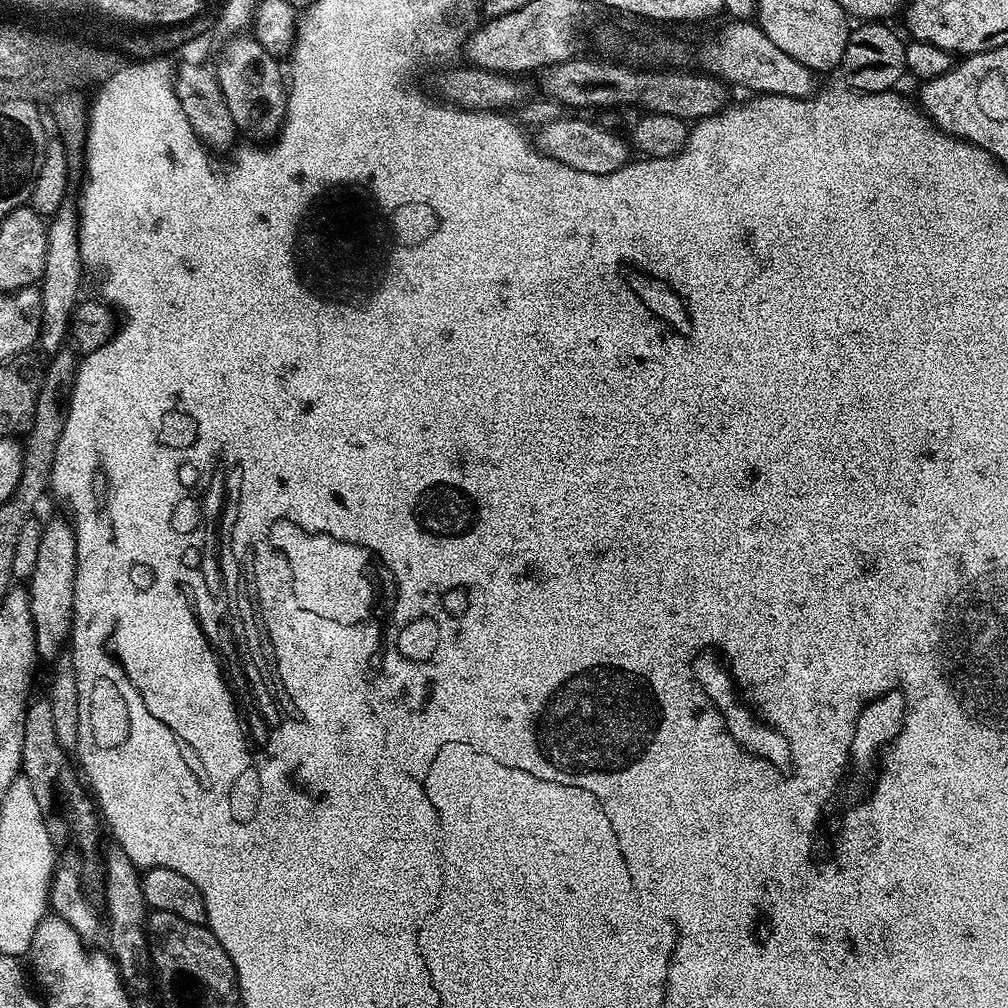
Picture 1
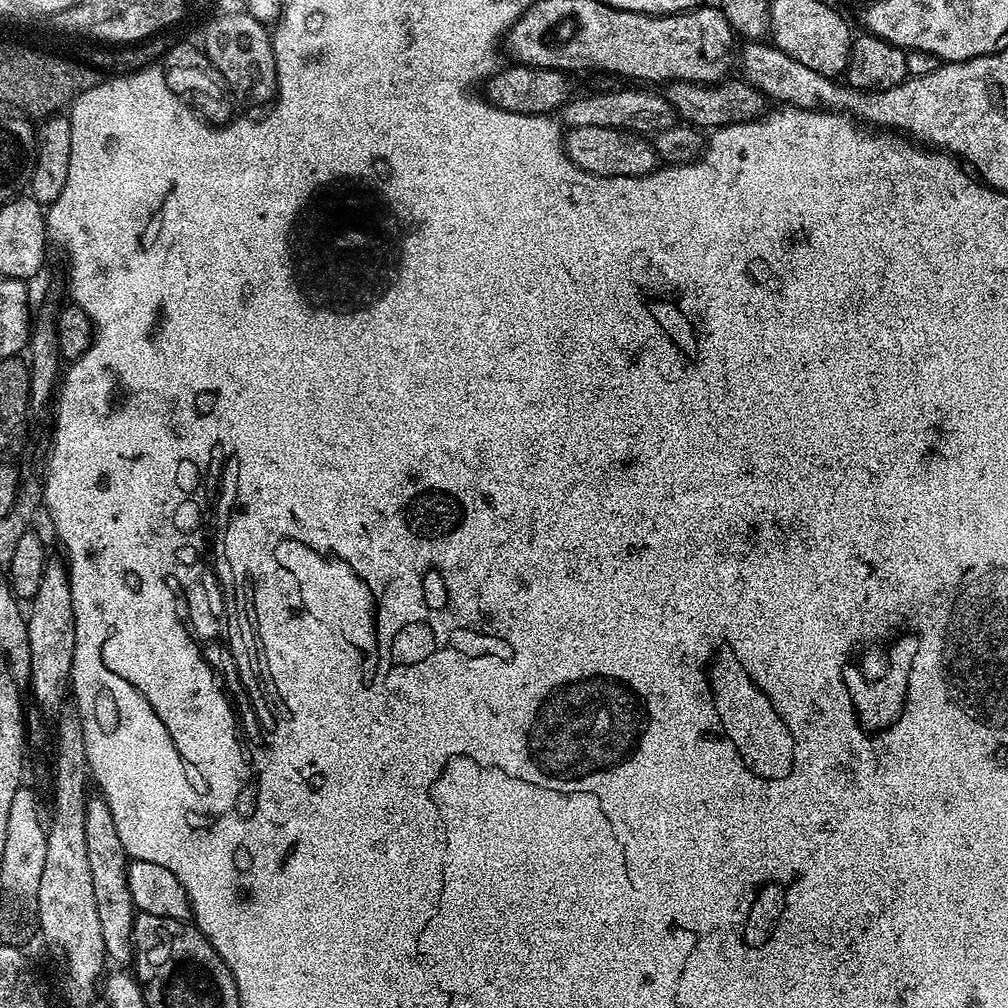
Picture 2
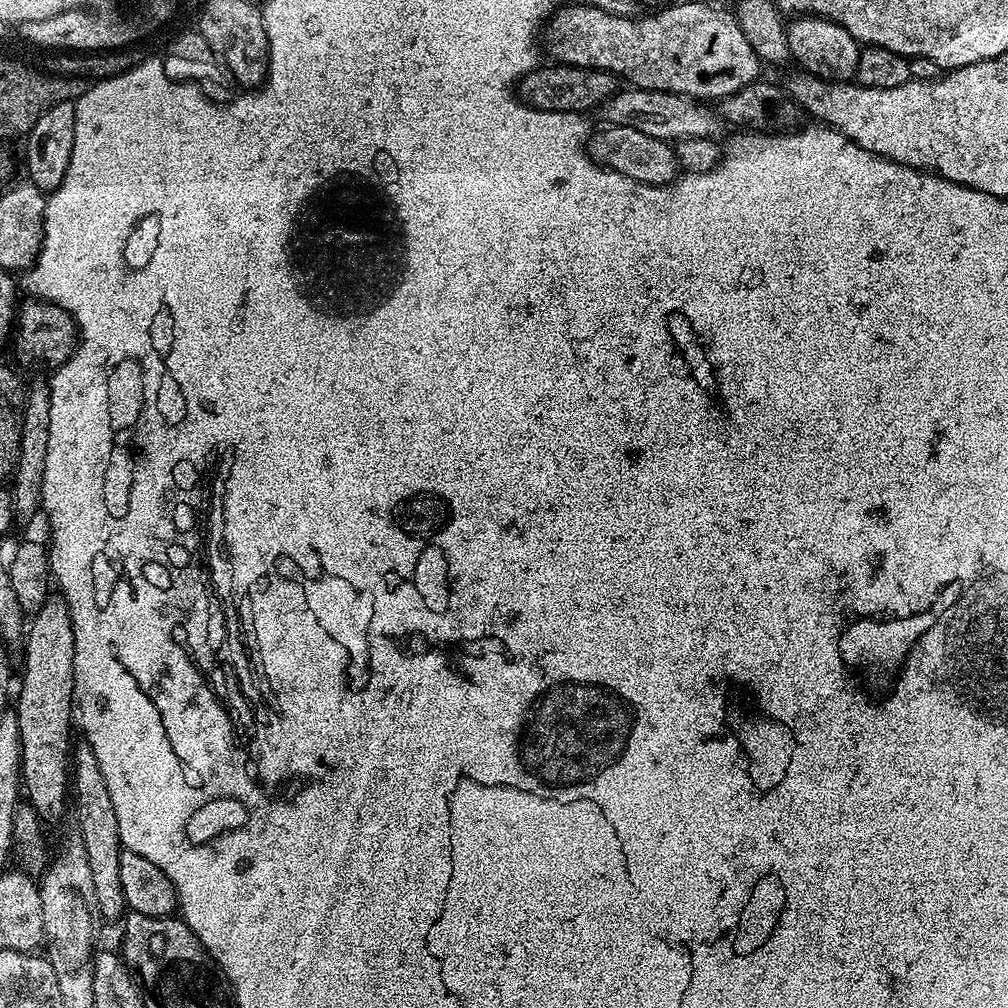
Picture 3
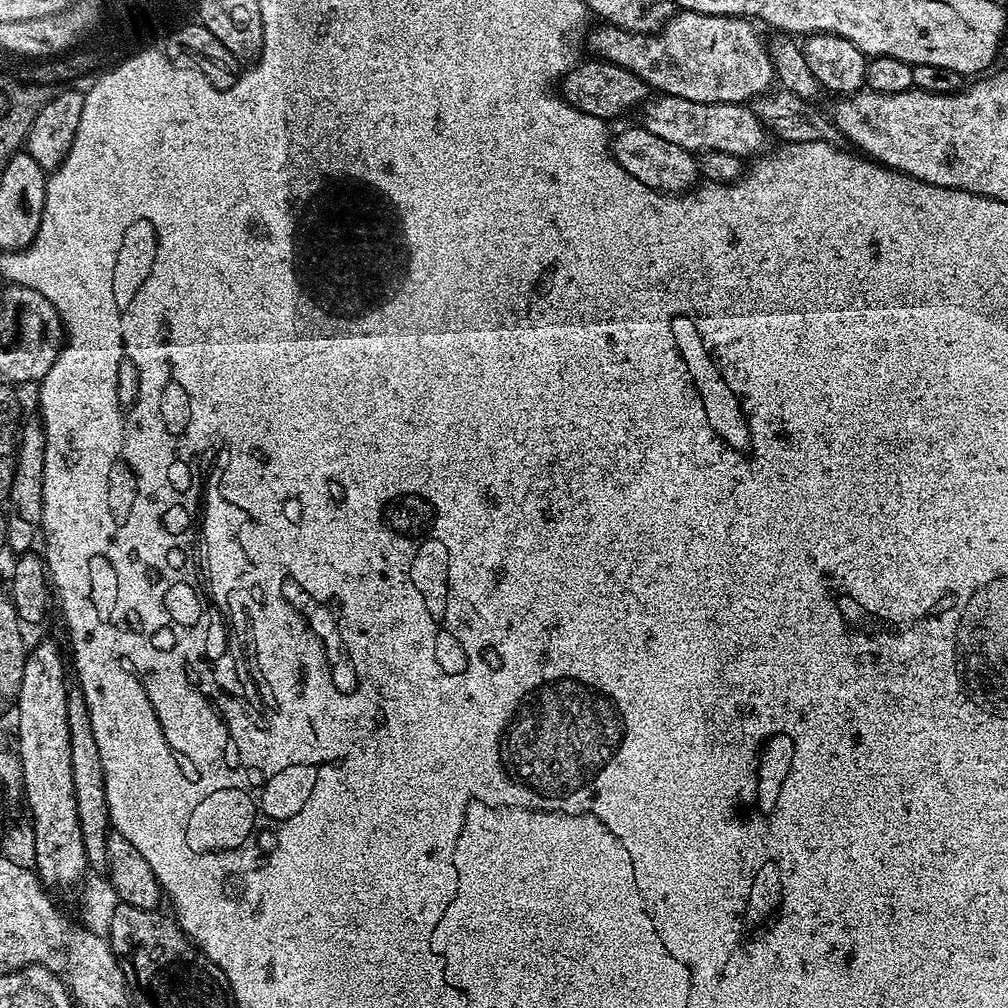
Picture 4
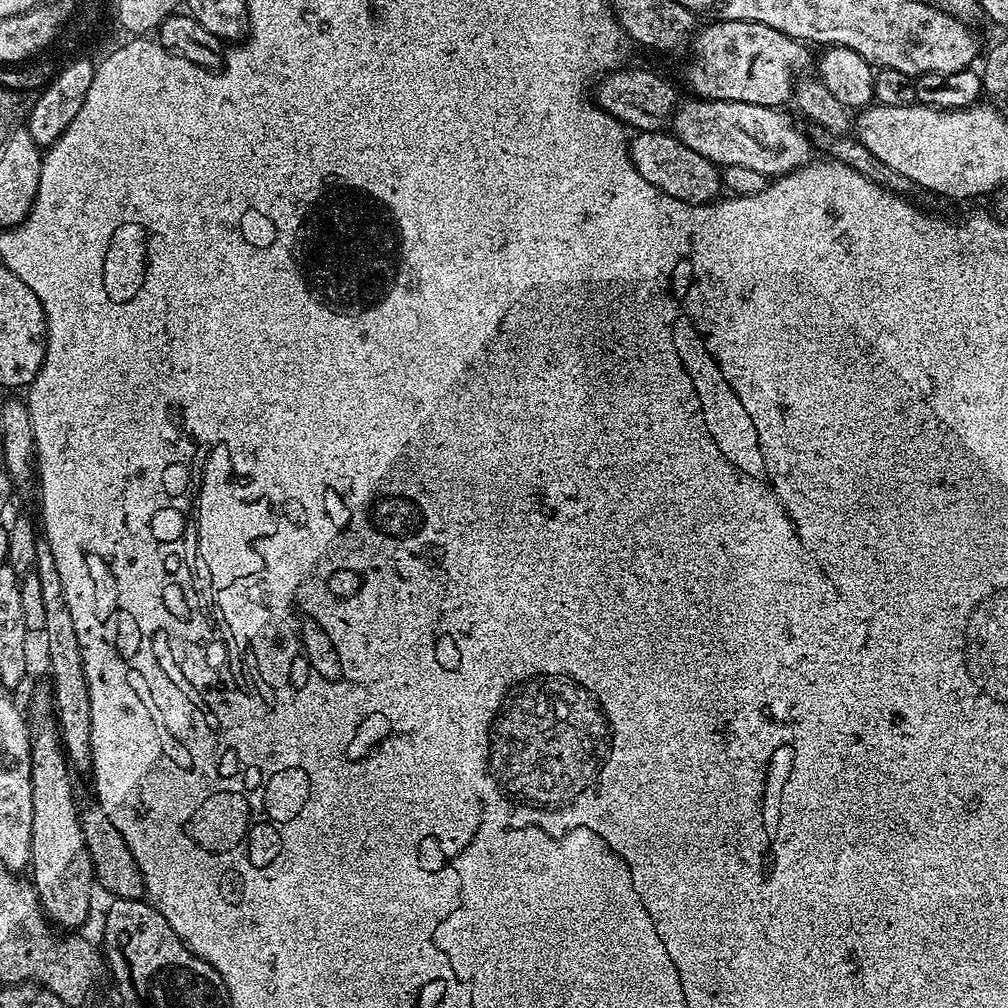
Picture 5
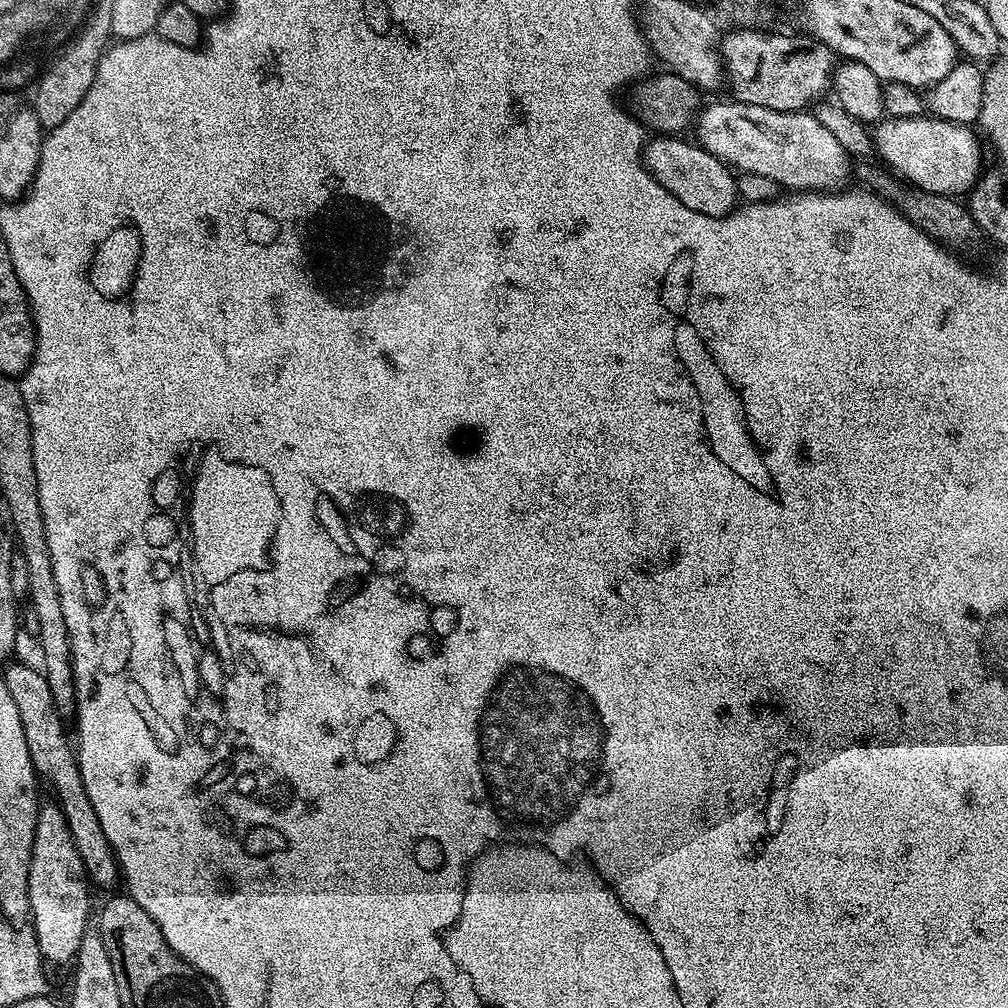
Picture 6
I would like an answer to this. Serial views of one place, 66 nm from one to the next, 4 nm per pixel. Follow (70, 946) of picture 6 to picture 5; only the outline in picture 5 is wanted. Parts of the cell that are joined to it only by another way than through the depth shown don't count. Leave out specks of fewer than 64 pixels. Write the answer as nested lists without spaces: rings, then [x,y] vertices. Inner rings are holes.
[[[47,691],[32,696],[30,733],[30,795],[34,801],[34,819],[30,821],[30,883],[36,889],[45,916],[57,929],[80,930],[92,908],[94,877],[90,852],[82,838],[78,803],[72,794],[70,765],[60,743],[52,698]]]

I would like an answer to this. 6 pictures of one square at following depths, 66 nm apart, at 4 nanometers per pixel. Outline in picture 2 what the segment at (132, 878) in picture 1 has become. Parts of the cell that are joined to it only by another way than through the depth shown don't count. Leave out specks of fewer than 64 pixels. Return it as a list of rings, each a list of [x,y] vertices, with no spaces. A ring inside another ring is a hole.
[[[89,795],[85,806],[86,816],[86,849],[87,861],[90,866],[90,877],[93,882],[95,905],[98,906],[98,917],[102,924],[102,937],[105,942],[105,954],[108,958],[117,960],[117,965],[128,966],[133,963],[132,954],[132,923],[136,917],[136,907],[130,898],[130,886],[126,883],[128,873],[128,861],[130,857],[122,846],[122,838],[118,838],[118,826],[114,826],[114,814],[110,814],[110,806],[103,795]]]

